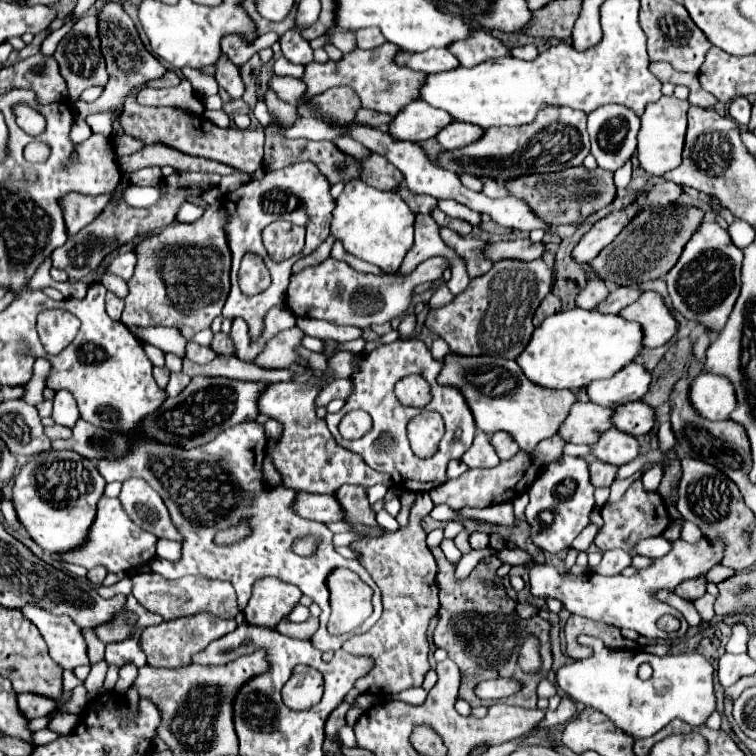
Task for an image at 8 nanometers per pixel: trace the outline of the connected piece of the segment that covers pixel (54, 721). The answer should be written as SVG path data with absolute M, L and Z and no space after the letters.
M52 713L48 729L54 733L70 733L74 731L74 725L78 725L80 715L70 715L70 713Z

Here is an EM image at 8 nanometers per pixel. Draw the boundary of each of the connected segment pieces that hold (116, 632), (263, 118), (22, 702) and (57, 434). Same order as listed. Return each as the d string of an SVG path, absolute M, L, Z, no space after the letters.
M116 617L114 621L102 625L102 627L96 627L94 629L96 635L104 641L104 643L110 643L110 641L124 641L128 637L128 623L122 619L122 617Z
M258 99L258 103L256 103L256 107L254 107L254 117L266 127L270 121L272 121L272 115L268 113L268 109L266 109L266 103L262 101L262 99Z
M22 693L18 695L18 709L22 711L22 715L26 715L26 719L34 719L34 717L44 717L50 711L54 711L56 703L42 695Z
M57 424L45 427L44 433L51 441L56 439L68 439L72 436L72 430L70 428Z

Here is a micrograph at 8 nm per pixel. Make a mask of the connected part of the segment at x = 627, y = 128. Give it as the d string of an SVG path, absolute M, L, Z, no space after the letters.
M610 103L606 107L598 107L598 111L592 111L588 115L588 133L592 141L592 155L596 157L600 167L606 167L608 171L616 171L624 165L636 151L636 133L640 127L640 119L630 111L628 107Z

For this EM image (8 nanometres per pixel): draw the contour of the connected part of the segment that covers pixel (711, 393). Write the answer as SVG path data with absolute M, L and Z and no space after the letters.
M700 373L690 385L690 403L704 419L724 421L736 407L734 385L726 377Z

